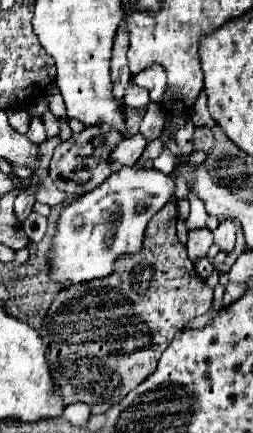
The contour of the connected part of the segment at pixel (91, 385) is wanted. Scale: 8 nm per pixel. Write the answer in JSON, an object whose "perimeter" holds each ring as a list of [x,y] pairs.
{"perimeter":[[[171,200],[161,208],[161,212],[155,214],[155,218],[151,218],[143,250],[135,256],[119,258],[111,278],[85,282],[83,286],[69,286],[67,290],[61,290],[53,300],[39,336],[49,348],[47,360],[51,376],[61,390],[65,404],[85,402],[93,406],[107,402],[113,406],[121,402],[133,388],[137,388],[155,372],[161,354],[167,350],[175,334],[181,332],[191,318],[201,316],[211,308],[213,288],[207,286],[207,282],[195,272],[193,262],[187,258],[185,246],[177,240],[175,224],[177,204]]]}

